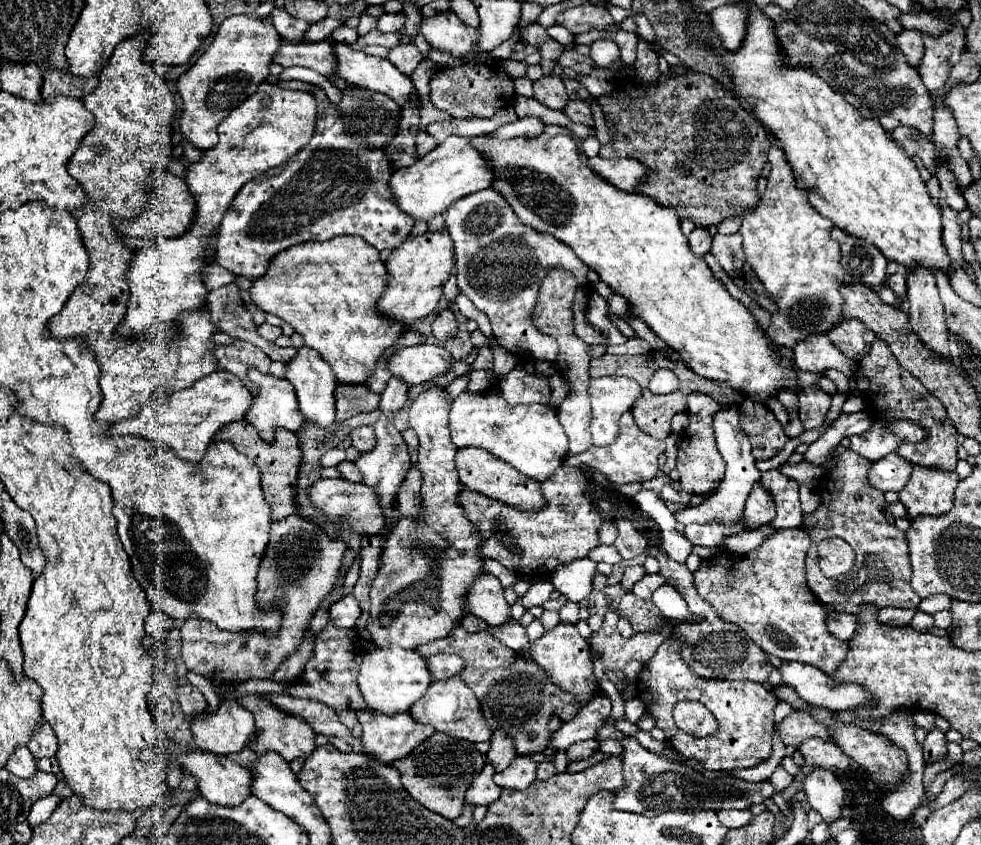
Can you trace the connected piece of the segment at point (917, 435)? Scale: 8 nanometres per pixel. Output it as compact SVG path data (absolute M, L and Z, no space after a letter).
M872 416L871 419L872 428L868 432L850 438L850 450L858 452L870 462L876 462L886 454L896 452L902 442L919 443L926 438L924 428L914 422L898 418L884 424L879 416Z

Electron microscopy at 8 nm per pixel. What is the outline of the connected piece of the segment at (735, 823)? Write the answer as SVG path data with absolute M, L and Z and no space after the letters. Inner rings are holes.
M734 810L732 816L726 816L724 824L726 824L728 828L740 828L740 826L750 824L752 820L754 820L754 816L749 810ZM740 814L742 814L742 816L740 816ZM744 814L746 814L746 816L744 816Z

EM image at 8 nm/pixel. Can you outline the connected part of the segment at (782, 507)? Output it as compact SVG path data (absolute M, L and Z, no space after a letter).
M778 469L762 472L761 483L767 488L776 504L776 518L772 528L798 528L802 526L802 508L798 500L796 480L784 476Z

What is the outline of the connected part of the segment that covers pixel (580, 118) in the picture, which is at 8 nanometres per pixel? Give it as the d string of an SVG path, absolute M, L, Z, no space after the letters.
M570 100L570 102L566 104L564 114L566 114L572 122L580 122L580 124L586 124L586 126L592 126L592 128L594 128L592 106L590 106L588 102L582 102L582 100Z

